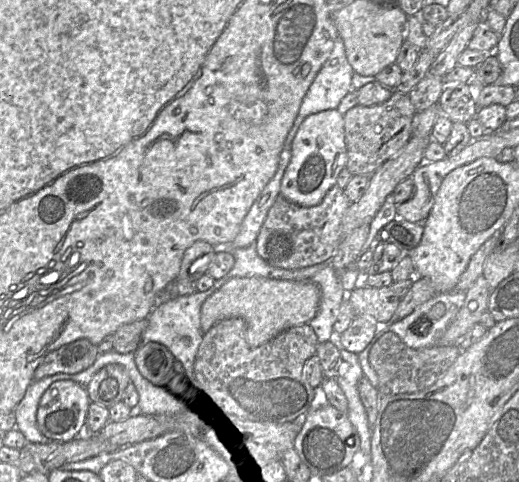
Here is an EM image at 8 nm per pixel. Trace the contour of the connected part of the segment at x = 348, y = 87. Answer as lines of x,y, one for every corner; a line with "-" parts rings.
338,36
330,56
315,76
302,100
298,114
285,139
284,148
291,148
292,141
307,116
328,109
337,109
341,100
353,89
353,73
353,68
345,54
343,40

